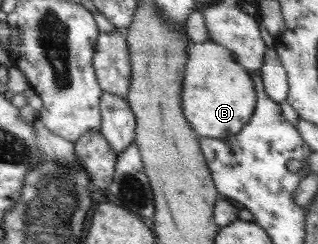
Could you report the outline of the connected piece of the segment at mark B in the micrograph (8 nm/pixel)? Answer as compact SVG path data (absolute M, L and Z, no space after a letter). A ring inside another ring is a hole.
M211 40L192 43L184 74L184 116L199 138L227 138L251 120L257 102L251 74L236 61L232 51Z

